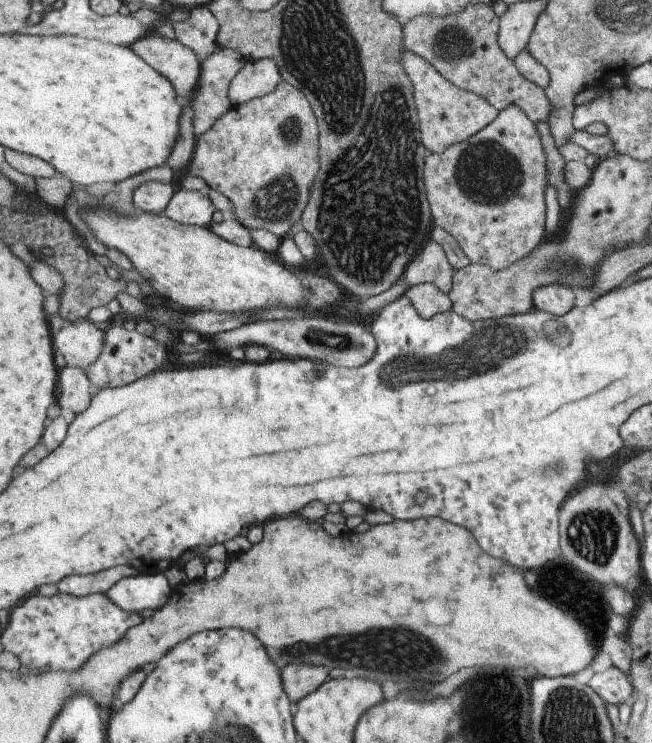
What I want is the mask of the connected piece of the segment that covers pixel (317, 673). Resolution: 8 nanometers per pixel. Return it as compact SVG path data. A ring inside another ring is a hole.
M289 664L281 670L284 687L293 704L303 700L325 684L329 670L325 666L307 666L307 664Z

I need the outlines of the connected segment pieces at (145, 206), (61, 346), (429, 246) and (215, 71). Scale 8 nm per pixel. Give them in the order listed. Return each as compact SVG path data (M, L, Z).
M151 181L138 186L133 196L131 196L131 201L138 211L161 215L168 208L173 195L173 186L170 183Z
M85 319L71 323L69 326L62 328L54 335L57 352L61 352L69 367L78 367L85 372L91 366L100 360L101 354L104 353L106 333L101 331L93 321Z
M429 239L425 247L409 263L405 271L407 288L425 283L436 284L444 293L451 294L455 270L447 260L447 253L441 244Z
M218 46L212 55L206 58L203 62L203 69L200 76L200 84L194 92L192 105L193 112L193 132L197 137L205 134L226 112L232 109L235 105L230 104L229 84L233 82L233 78L239 74L239 70L245 66L247 58L235 49L226 49Z

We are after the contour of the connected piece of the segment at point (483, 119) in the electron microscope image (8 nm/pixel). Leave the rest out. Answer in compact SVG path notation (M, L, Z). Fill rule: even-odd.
M406 49L402 63L404 69L412 78L416 90L423 142L431 150L429 153L443 154L451 145L475 137L477 133L491 125L500 116L500 110L496 106L492 106L492 103L486 98L477 93L460 89L419 55Z

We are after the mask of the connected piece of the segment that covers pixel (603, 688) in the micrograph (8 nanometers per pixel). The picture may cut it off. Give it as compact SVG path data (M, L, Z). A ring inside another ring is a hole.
M610 667L605 672L597 672L589 686L601 695L607 703L623 704L633 694L634 684L620 668Z

